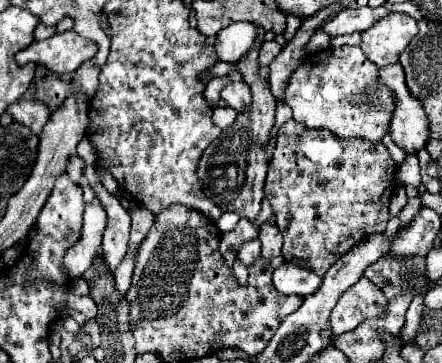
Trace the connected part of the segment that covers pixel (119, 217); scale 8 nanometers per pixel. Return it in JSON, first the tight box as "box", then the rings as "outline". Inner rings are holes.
{"box":[85,165,131,269],"outline":[[[87,165],[85,169],[85,176],[89,180],[89,183],[95,193],[99,195],[107,215],[109,215],[109,221],[107,221],[107,229],[105,229],[105,235],[103,235],[103,257],[105,257],[105,263],[113,269],[117,269],[115,265],[119,265],[119,261],[123,259],[125,255],[125,249],[127,249],[127,241],[129,241],[129,225],[131,225],[131,217],[129,213],[121,207],[119,199],[109,195],[105,191],[105,187],[96,178],[97,172],[94,165]]]}

